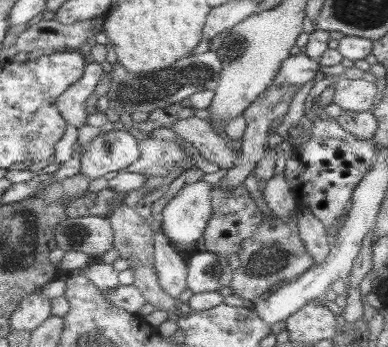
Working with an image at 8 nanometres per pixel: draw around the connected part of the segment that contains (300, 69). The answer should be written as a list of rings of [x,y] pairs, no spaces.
[[[297,54],[289,57],[283,63],[278,78],[271,87],[282,84],[294,84],[302,87],[304,84],[311,82],[319,71],[320,63],[306,56],[306,54]]]

